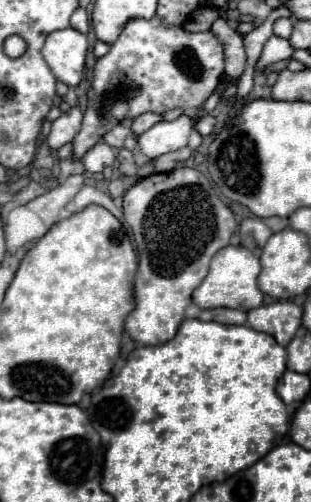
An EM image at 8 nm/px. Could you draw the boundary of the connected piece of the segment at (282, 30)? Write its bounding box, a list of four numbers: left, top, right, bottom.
[273,18,293,38]

